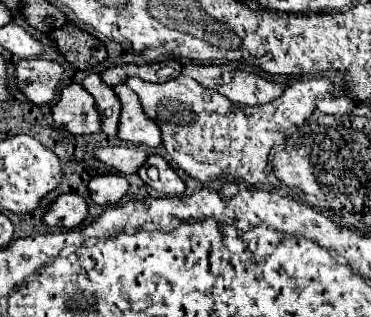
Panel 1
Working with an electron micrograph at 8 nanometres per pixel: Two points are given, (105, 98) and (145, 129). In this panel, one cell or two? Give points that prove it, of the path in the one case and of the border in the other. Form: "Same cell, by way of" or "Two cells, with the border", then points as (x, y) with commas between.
Two cells, with the border (112, 87), (112, 90), (116, 93), (117, 99), (120, 100), (121, 104), (121, 112), (120, 119), (118, 122), (118, 133), (116, 134), (116, 140)

